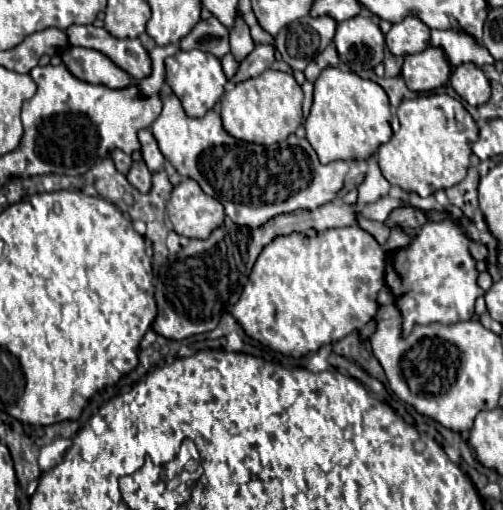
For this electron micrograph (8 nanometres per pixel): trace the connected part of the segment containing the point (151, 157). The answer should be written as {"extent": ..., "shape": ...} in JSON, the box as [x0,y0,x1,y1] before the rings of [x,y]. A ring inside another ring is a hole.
{"extent":[139,129,167,173],"shape":[[[143,129],[139,131],[139,141],[141,141],[141,153],[143,153],[143,161],[147,163],[149,171],[151,173],[157,173],[157,171],[163,171],[167,161],[163,157],[163,153],[159,151],[159,145],[157,145],[157,139],[153,137],[151,129]]]}

